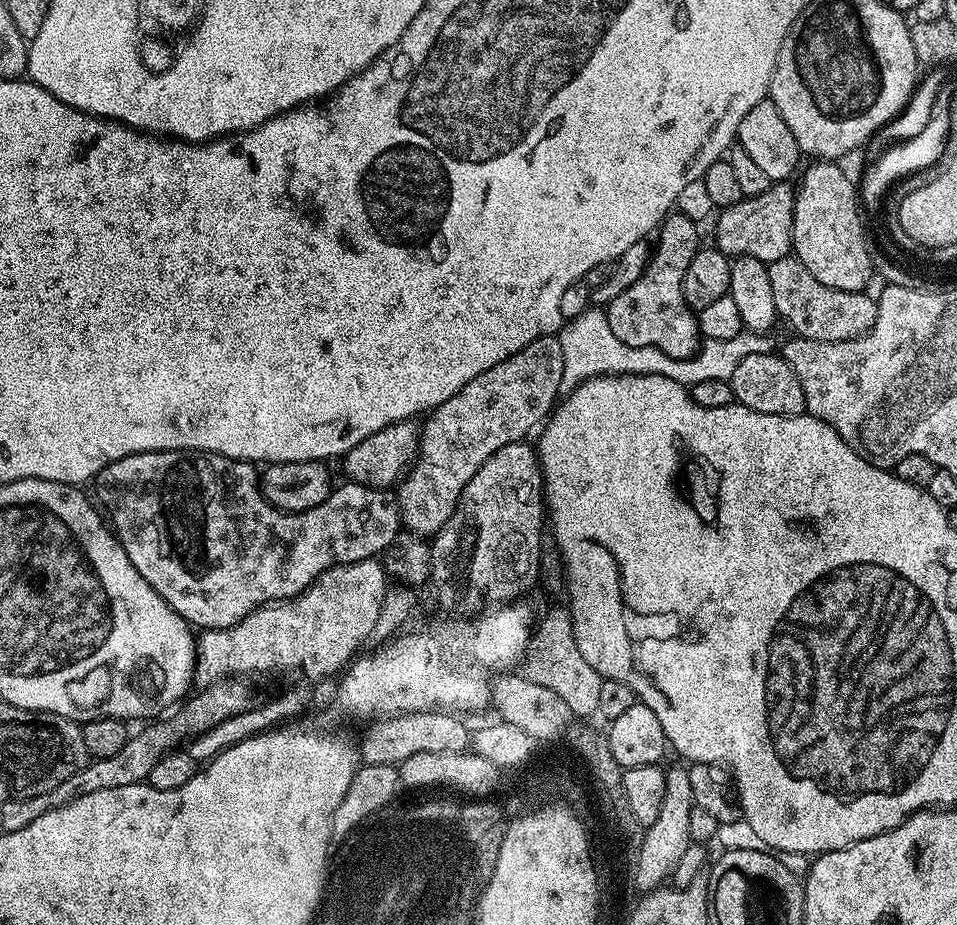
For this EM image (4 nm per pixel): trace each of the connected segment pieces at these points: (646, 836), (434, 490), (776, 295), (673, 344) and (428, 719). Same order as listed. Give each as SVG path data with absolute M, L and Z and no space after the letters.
M687 767L668 768L665 771L666 794L662 794L662 808L658 810L658 818L643 829L639 840L639 849L634 857L634 878L640 888L652 888L671 877L672 871L678 865L678 860L685 853L690 838L690 810L696 807L694 789L690 787L690 774Z
M555 335L540 336L510 358L498 362L498 366L490 366L490 370L478 374L478 378L466 382L466 386L462 386L458 394L446 398L446 402L427 413L425 420L428 421L425 422L424 428L422 424L419 429L418 455L398 484L401 525L413 536L435 536L446 522L446 518L450 518L460 497L460 491L464 489L466 482L470 482L470 478L474 478L482 462L502 450L502 446L523 441L527 437L524 435L551 413L562 392L563 369L559 339Z
M792 254L784 256L767 267L777 317L781 321L785 320L796 331L793 333L797 337L818 342L842 342L853 340L872 331L876 321L876 300L868 297L867 291L834 290L834 286L826 286L818 282L818 278L814 278L814 274L810 274L810 270L806 270L806 266L802 266L802 262Z
M678 211L664 217L642 278L606 305L610 330L618 342L626 342L626 346L631 348L657 348L675 360L690 358L700 349L700 321L682 294L686 266L690 266L690 258L694 258L696 251L702 247L700 232L696 228L699 228L697 221L686 218Z
M448 710L434 712L399 712L396 716L386 716L369 723L368 728L358 740L358 756L364 764L391 764L398 766L410 758L410 754L425 752L463 752L470 744L470 728L459 720L459 715Z

